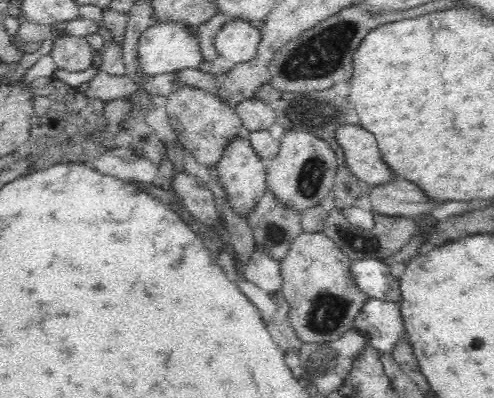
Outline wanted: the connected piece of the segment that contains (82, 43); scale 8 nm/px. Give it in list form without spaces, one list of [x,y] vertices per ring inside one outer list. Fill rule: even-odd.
[[[64,35],[53,41],[50,54],[58,68],[82,72],[92,66],[93,53],[86,38]]]

